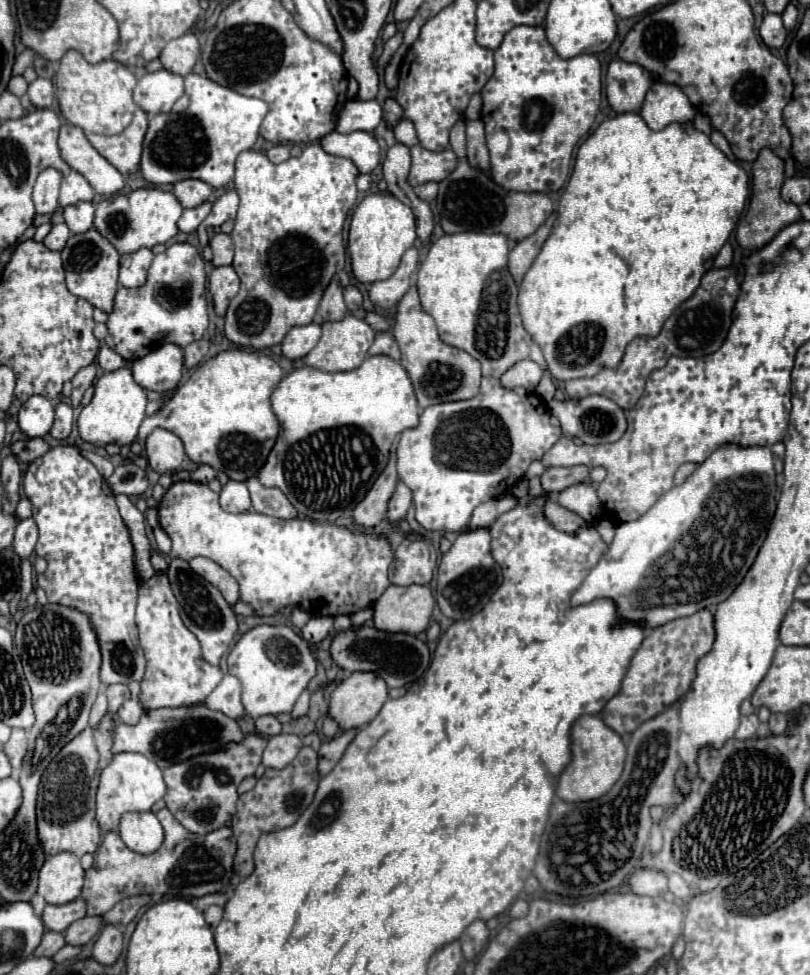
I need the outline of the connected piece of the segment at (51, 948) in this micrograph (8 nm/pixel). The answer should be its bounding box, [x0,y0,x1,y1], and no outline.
[35,931,65,957]

